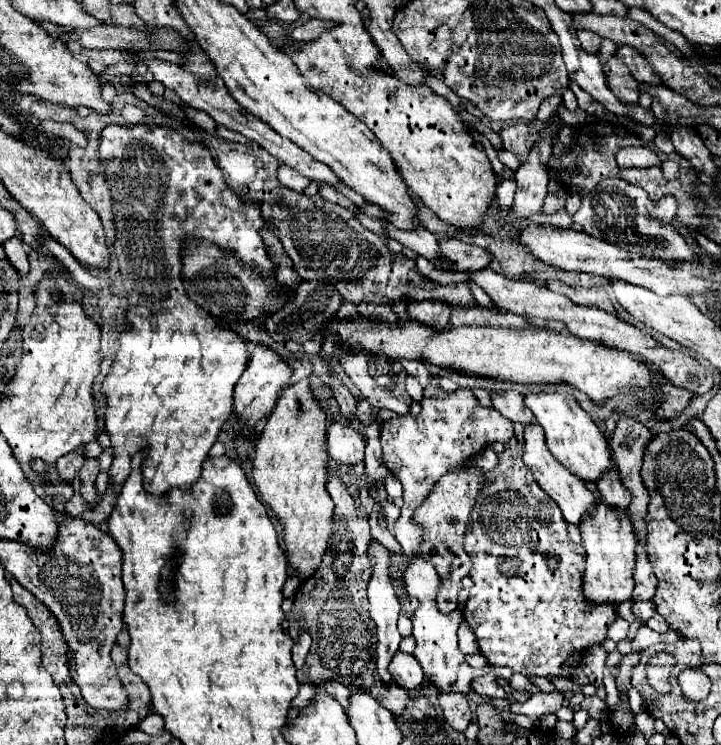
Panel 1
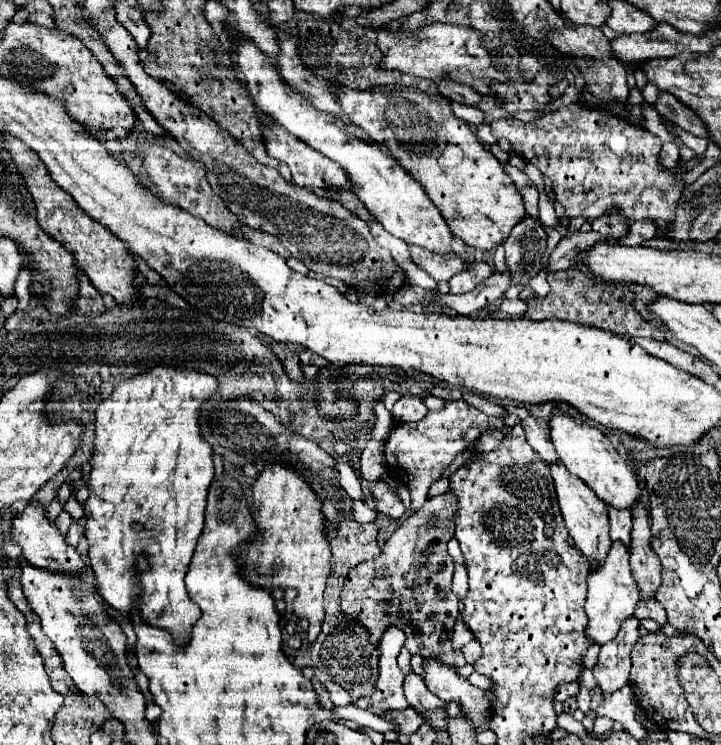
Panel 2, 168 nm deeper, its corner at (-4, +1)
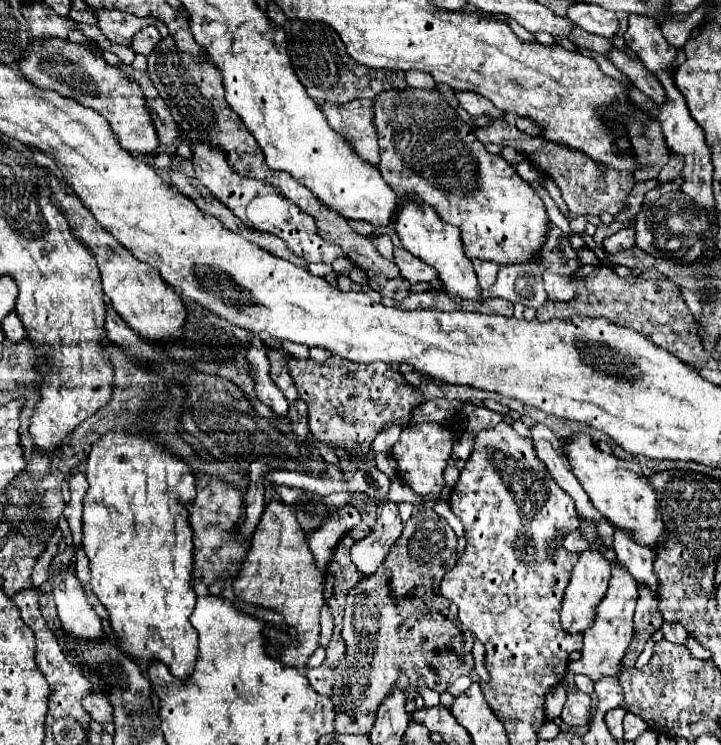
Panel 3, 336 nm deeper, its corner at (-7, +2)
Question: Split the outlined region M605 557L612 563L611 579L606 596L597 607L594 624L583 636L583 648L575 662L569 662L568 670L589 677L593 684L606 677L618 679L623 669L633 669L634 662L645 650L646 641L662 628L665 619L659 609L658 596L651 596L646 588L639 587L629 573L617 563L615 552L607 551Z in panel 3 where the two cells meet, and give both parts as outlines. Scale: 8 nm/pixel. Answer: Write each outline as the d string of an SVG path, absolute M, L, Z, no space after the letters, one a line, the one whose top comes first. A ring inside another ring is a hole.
M607 551L605 557L612 563L611 579L606 596L602 598L597 607L597 616L594 624L586 630L583 636L583 648L575 662L569 662L568 670L574 674L583 674L589 677L593 684L606 677L618 679L623 670L623 658L628 652L633 636L633 615L639 596L639 585L634 577L623 570L617 563L615 552Z
M640 587L633 615L633 636L628 652L623 658L623 669L634 668L634 662L645 650L646 641L661 629L664 623L658 596L651 596L646 588Z

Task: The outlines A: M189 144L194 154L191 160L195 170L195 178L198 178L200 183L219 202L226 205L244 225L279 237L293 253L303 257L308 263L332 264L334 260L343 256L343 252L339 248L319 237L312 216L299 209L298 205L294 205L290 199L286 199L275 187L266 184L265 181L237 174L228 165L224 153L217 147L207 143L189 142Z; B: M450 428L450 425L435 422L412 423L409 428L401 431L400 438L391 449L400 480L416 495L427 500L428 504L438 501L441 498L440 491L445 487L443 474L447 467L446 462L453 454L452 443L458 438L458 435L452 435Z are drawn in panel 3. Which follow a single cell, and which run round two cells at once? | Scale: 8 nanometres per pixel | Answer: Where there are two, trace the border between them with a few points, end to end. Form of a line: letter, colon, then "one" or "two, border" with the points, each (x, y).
A: one
B: one

